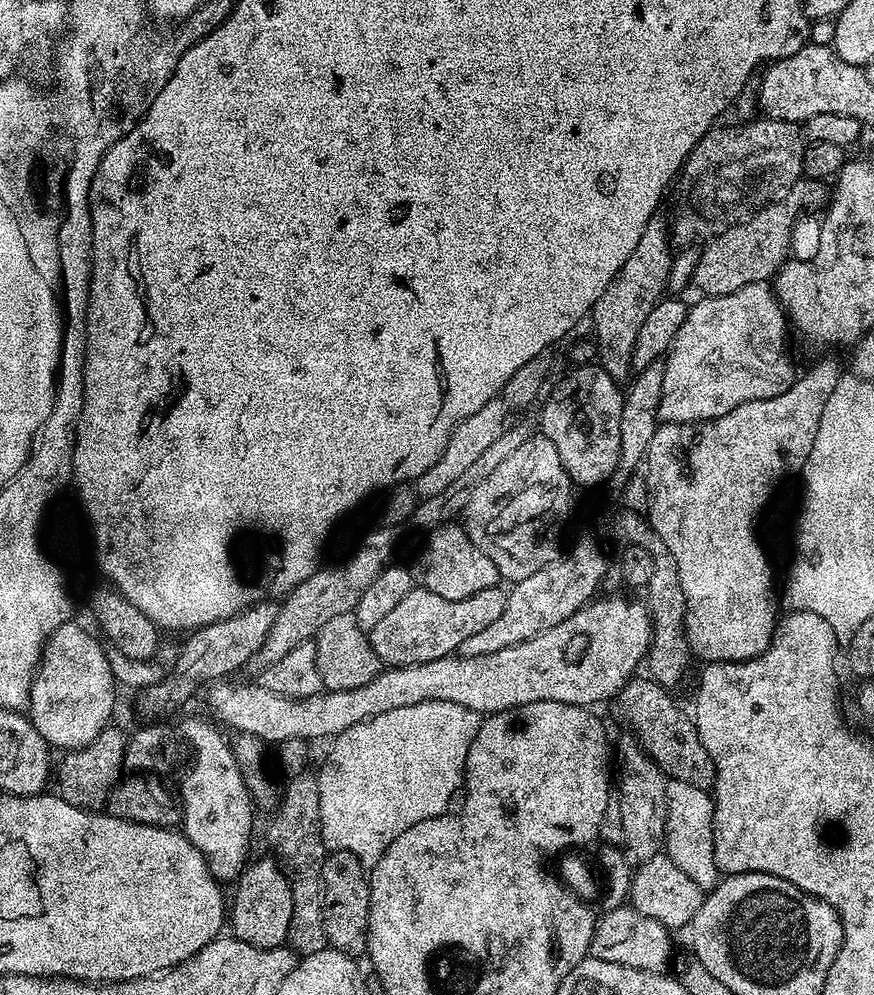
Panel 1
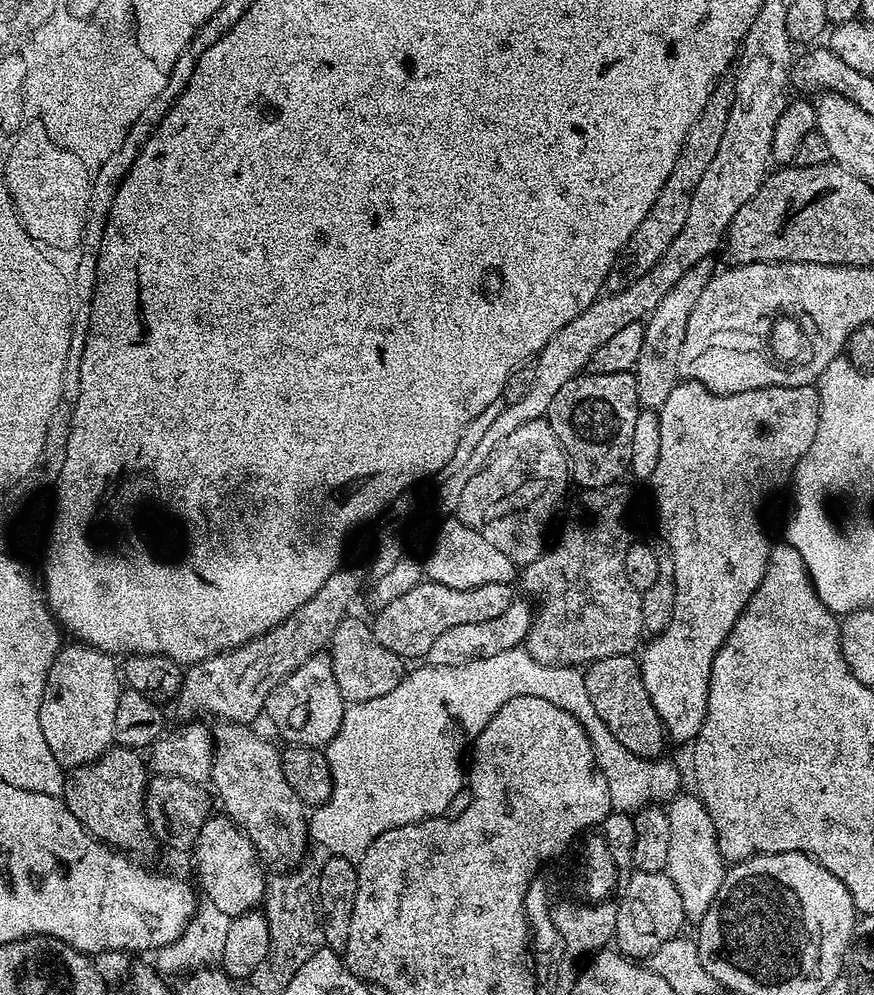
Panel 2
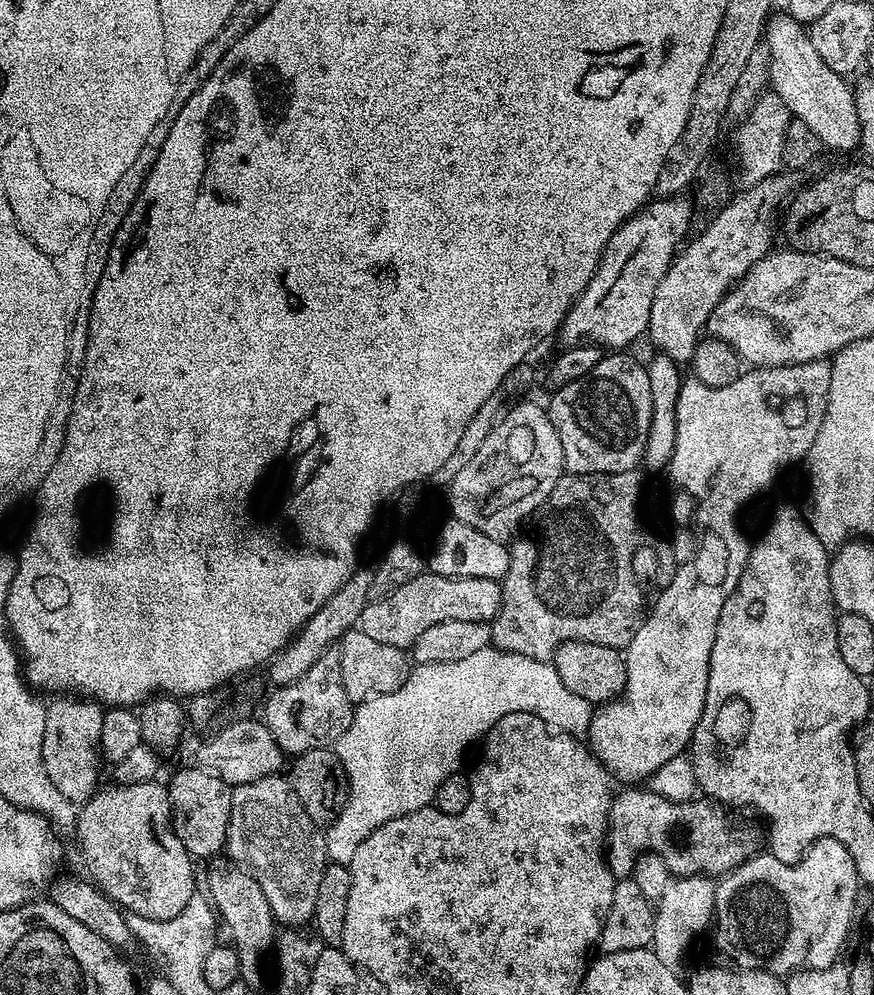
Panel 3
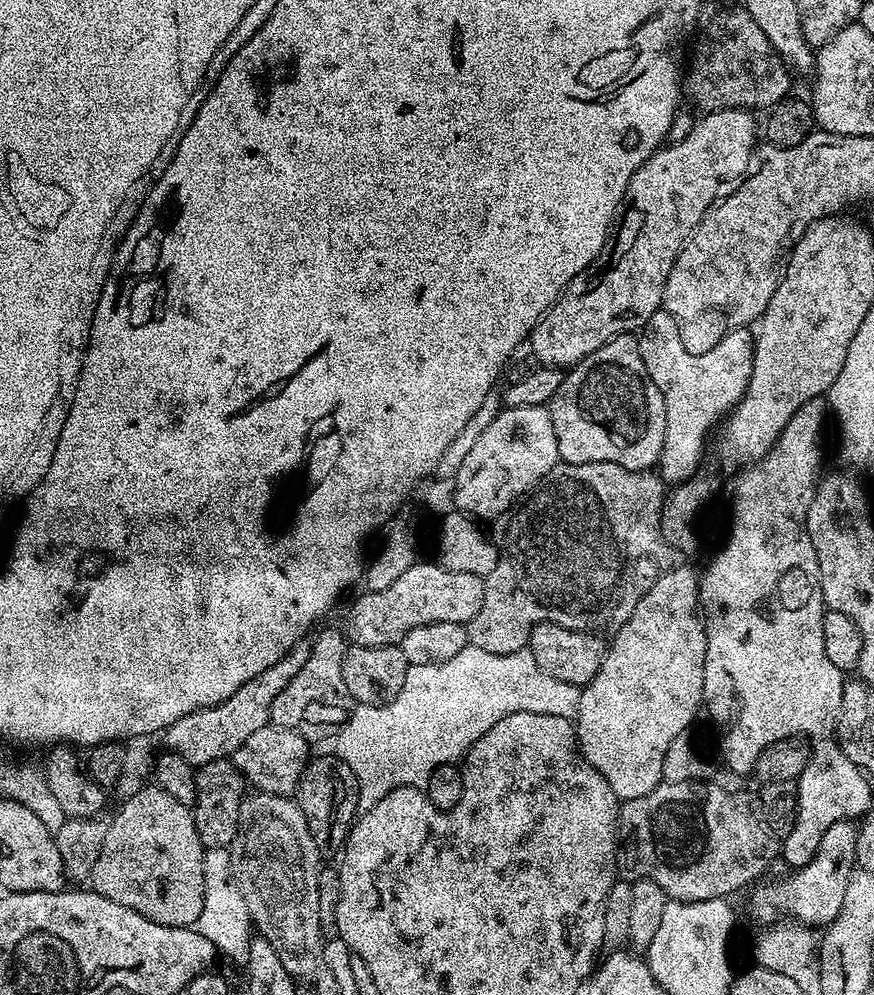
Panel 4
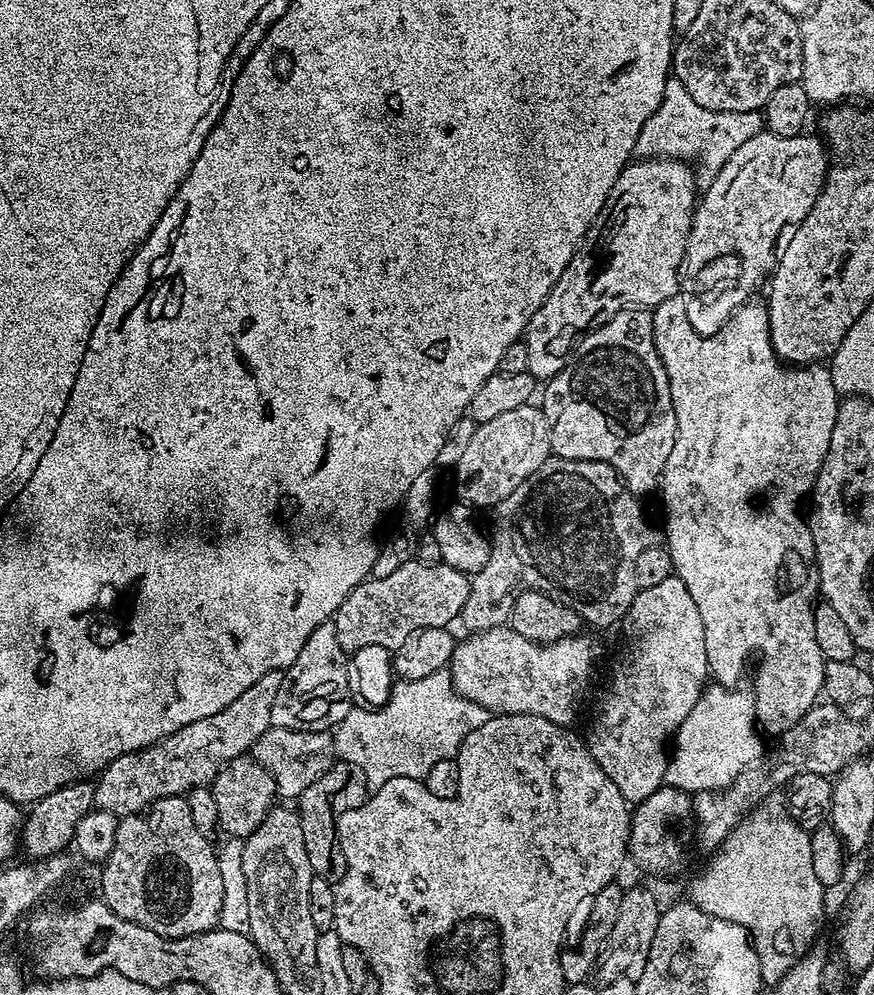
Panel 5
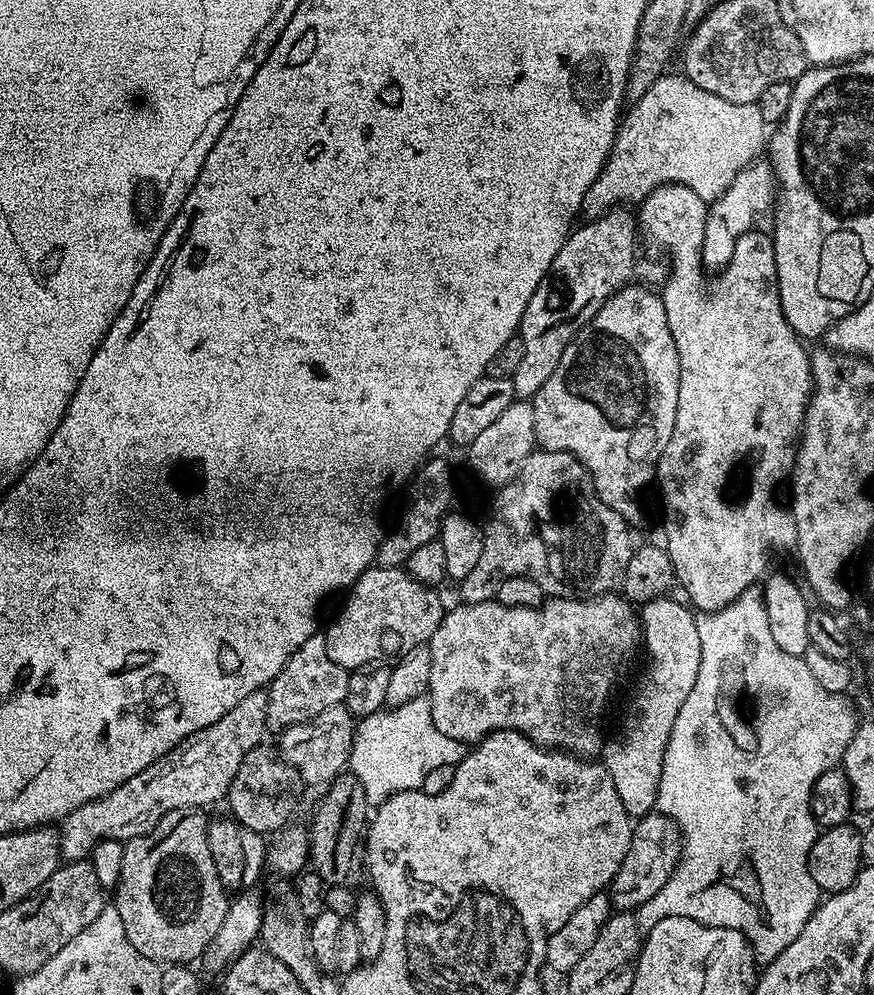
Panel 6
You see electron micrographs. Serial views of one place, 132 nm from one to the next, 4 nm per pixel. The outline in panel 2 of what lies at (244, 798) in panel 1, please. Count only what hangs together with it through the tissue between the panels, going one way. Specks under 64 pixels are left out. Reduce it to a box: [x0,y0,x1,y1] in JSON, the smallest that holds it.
[190,814,265,917]

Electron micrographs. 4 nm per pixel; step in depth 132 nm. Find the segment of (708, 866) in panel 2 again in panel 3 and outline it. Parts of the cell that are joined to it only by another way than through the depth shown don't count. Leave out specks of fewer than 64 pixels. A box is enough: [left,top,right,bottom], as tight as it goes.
[651,876,716,969]

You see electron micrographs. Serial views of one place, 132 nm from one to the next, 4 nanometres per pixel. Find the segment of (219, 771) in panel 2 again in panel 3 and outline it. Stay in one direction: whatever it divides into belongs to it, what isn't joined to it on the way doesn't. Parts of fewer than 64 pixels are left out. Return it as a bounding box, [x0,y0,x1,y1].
[224,774,329,930]

